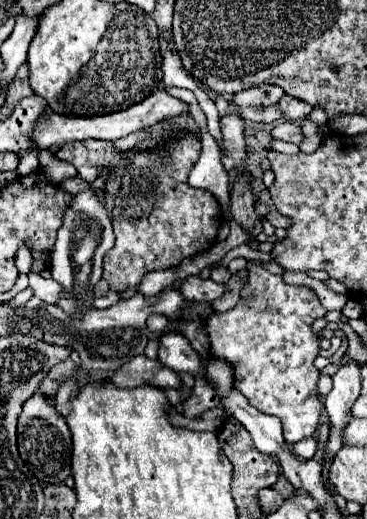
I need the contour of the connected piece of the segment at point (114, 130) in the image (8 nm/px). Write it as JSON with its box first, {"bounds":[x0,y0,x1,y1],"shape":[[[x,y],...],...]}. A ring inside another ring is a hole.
{"bounds":[32,89,188,149],"shape":[[[164,89],[154,91],[150,97],[146,97],[144,101],[124,109],[124,111],[116,111],[116,113],[108,113],[108,115],[96,115],[96,117],[66,117],[66,115],[58,115],[52,109],[46,111],[46,117],[42,117],[34,131],[32,131],[32,141],[38,149],[50,149],[56,145],[64,145],[70,141],[86,141],[86,139],[106,139],[106,141],[116,141],[120,137],[126,137],[134,131],[146,129],[158,121],[170,119],[170,117],[178,117],[188,113],[188,105],[180,99],[170,97]]]}

